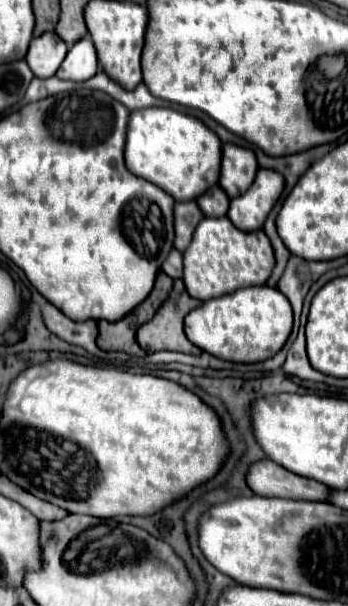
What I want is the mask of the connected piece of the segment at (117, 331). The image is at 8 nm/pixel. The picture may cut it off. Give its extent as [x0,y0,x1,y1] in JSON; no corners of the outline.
[97,316,145,356]

